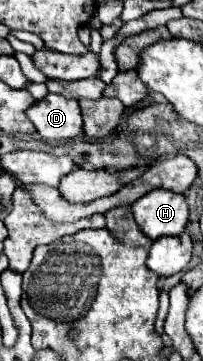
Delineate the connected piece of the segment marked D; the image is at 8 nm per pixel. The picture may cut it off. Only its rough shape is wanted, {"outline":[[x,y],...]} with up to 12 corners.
{"outline":[[48,92],[26,114],[44,142],[84,134],[78,102]]}

